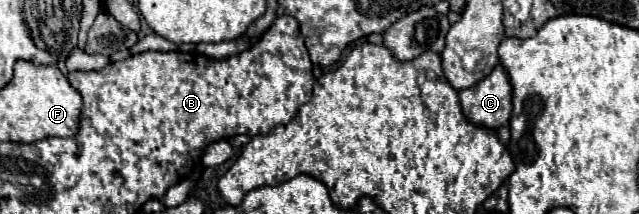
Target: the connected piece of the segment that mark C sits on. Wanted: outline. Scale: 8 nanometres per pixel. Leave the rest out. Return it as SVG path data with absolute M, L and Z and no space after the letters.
M502 65L470 89L460 91L460 103L468 119L476 125L498 129L508 125L512 115L512 85Z

